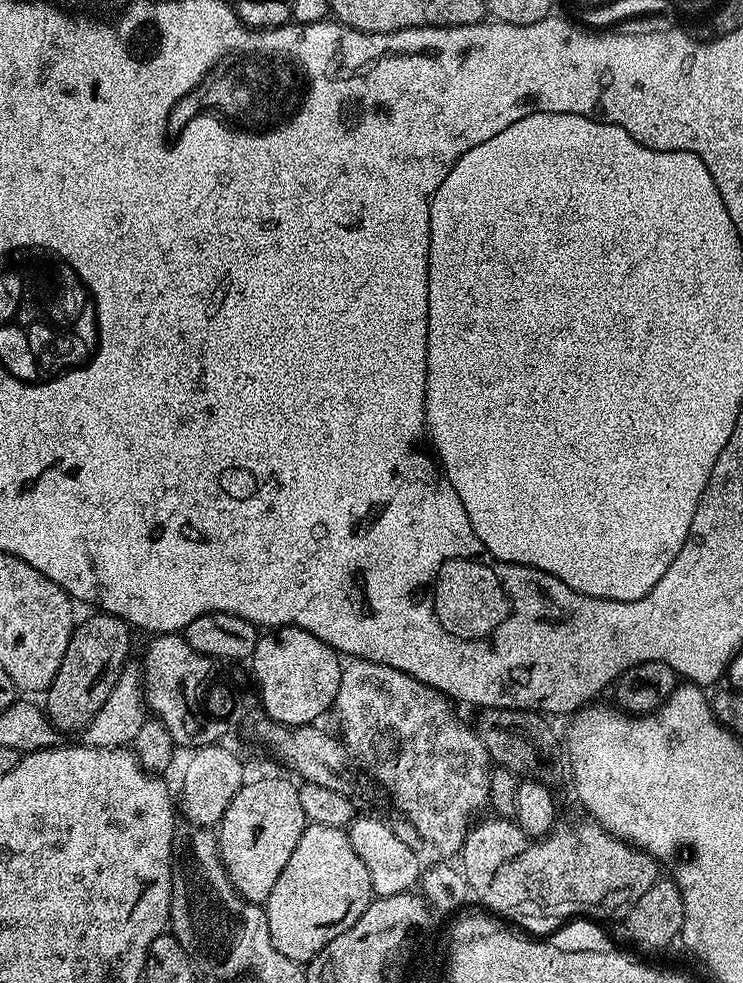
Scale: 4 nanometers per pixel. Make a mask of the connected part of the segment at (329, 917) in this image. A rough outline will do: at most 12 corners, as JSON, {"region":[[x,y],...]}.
{"region":[[309,823],[262,907],[313,960],[372,903],[344,828]]}

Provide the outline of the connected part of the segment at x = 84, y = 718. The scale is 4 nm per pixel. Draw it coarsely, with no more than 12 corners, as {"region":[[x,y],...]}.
{"region":[[127,619],[77,623],[46,690],[49,722],[80,734],[130,660]]}

